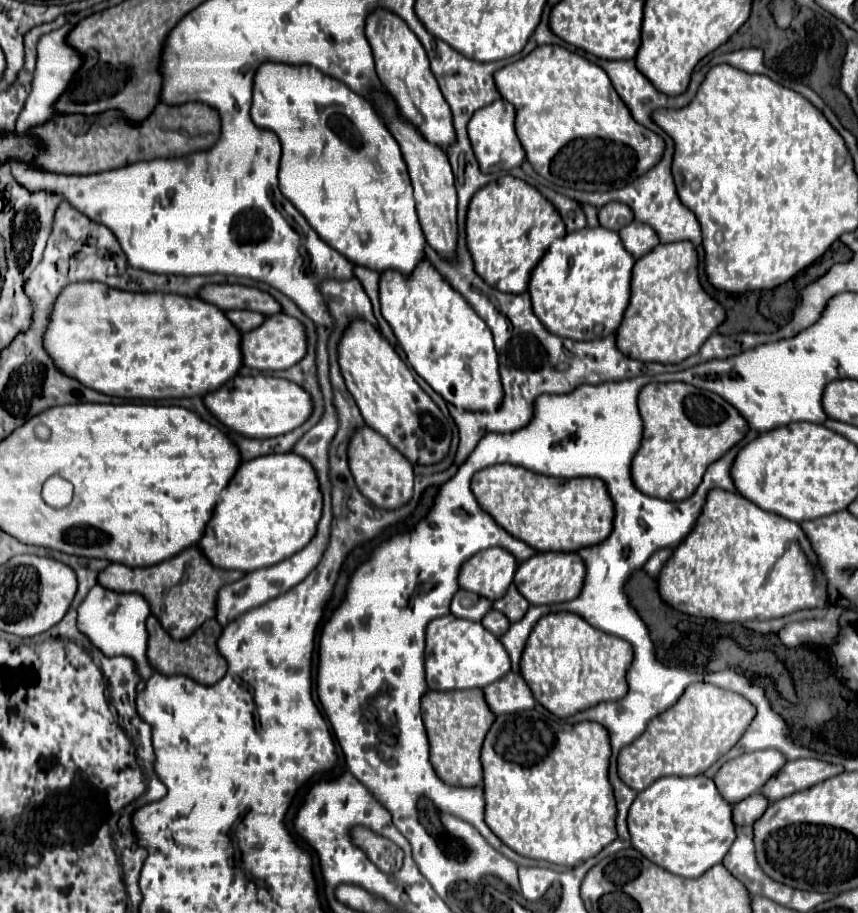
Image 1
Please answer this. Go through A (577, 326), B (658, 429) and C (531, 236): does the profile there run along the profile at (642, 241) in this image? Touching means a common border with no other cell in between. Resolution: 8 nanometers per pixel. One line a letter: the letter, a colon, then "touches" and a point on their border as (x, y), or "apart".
A: touches (624, 247)
B: apart
C: apart

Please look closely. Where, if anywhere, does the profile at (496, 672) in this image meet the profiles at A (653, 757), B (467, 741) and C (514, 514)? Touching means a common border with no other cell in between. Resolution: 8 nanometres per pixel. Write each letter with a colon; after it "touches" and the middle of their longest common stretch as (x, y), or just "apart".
A: apart
B: touches (456, 689)
C: apart

